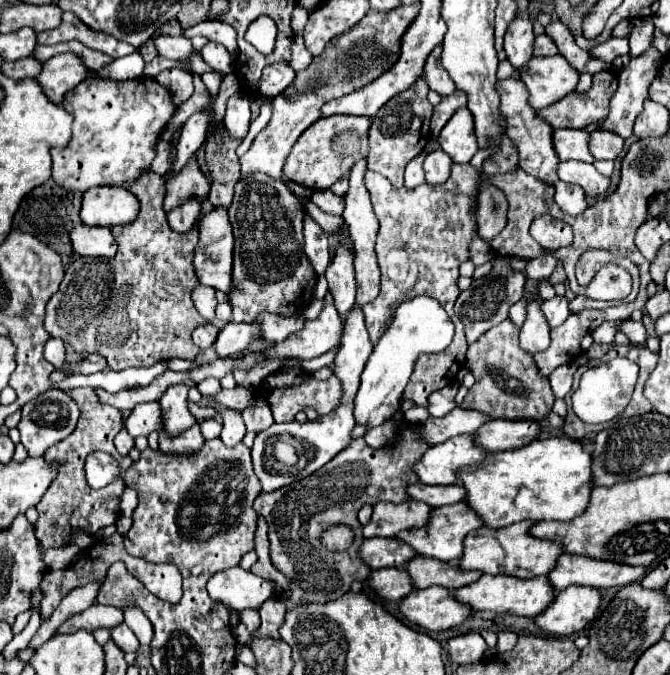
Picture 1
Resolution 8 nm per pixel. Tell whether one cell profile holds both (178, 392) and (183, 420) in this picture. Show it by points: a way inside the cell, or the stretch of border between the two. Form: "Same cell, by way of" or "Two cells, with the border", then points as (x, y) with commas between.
Same cell, by way of (178, 405)

